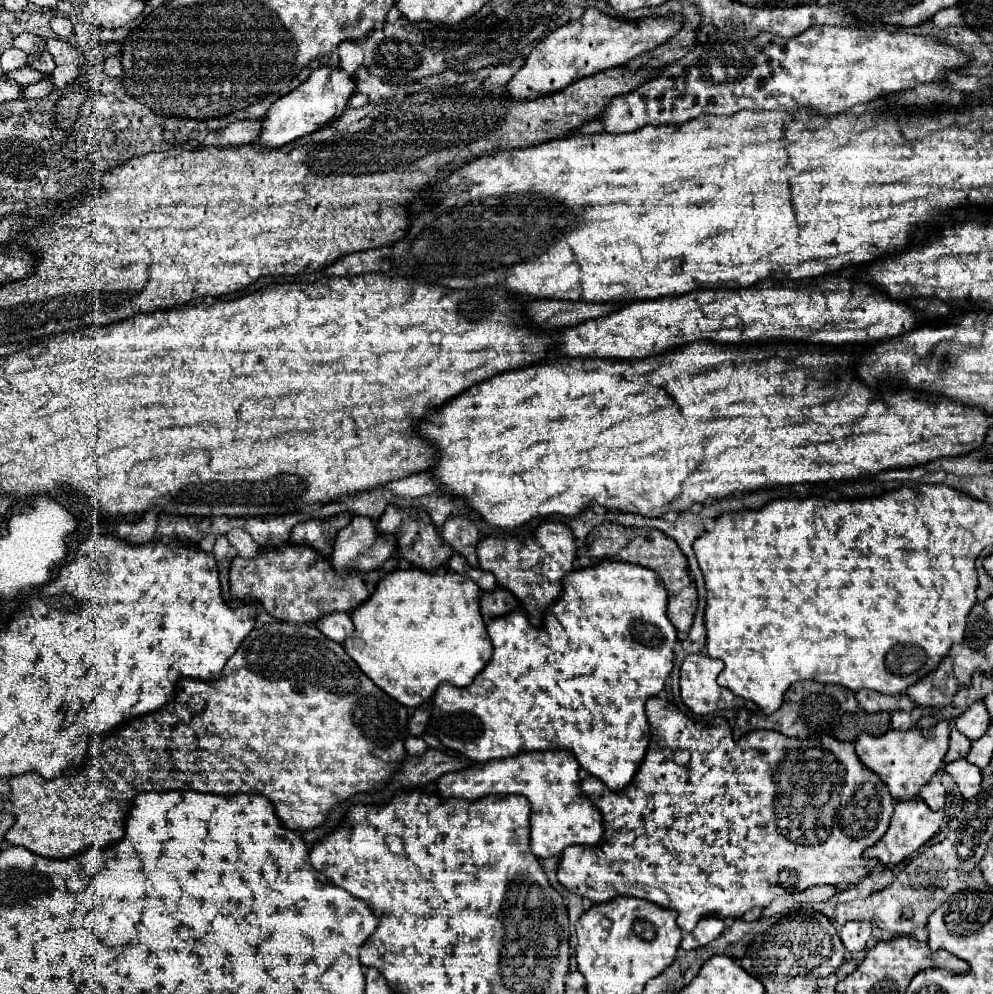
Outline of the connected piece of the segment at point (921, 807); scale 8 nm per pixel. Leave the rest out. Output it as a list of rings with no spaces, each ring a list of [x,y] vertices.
[[[915,798],[911,802],[897,802],[887,834],[875,846],[871,846],[863,856],[875,858],[881,864],[893,864],[895,866],[901,860],[905,860],[909,854],[913,854],[919,846],[923,846],[933,834],[937,834],[943,820],[945,820],[945,814],[943,812],[931,812],[931,808],[921,798]]]

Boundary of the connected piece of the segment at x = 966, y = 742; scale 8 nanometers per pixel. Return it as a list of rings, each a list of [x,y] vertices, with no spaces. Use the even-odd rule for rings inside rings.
[[[951,730],[951,740],[949,740],[949,752],[945,756],[945,764],[965,758],[967,752],[971,750],[971,740],[967,736],[963,736],[959,730]]]

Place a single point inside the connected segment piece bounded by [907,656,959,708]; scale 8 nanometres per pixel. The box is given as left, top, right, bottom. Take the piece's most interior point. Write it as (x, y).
(939, 688)

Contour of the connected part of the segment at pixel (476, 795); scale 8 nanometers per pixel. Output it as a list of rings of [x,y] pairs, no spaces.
[[[547,750],[547,752],[521,752],[511,758],[501,760],[489,760],[479,764],[479,768],[467,768],[461,772],[449,772],[443,774],[437,782],[437,794],[439,798],[463,798],[469,802],[481,800],[489,794],[523,794],[531,804],[530,817],[530,848],[537,858],[549,858],[555,854],[561,854],[571,844],[597,844],[603,838],[603,818],[601,812],[589,802],[585,802],[581,786],[579,786],[579,764],[575,762],[575,756],[567,750]]]

